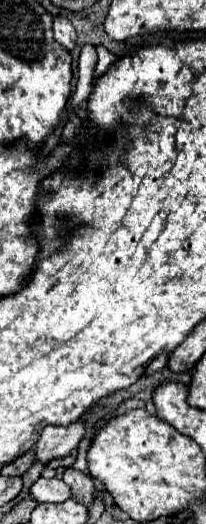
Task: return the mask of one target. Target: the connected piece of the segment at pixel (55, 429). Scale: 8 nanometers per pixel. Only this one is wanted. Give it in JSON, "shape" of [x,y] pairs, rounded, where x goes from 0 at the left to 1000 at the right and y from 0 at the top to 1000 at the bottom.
{"shape":[[[364,803],[306,815],[228,811],[170,845],[160,884],[228,884],[248,876],[325,872],[374,853],[403,826],[403,803]]]}

